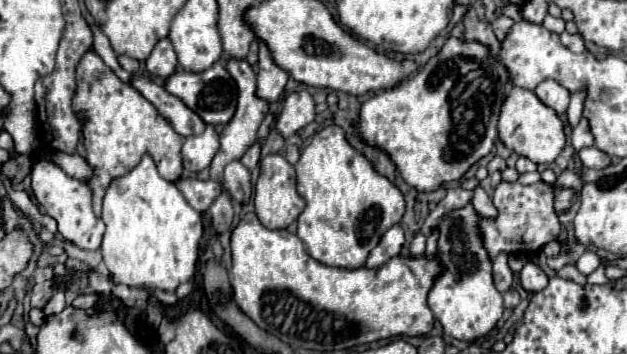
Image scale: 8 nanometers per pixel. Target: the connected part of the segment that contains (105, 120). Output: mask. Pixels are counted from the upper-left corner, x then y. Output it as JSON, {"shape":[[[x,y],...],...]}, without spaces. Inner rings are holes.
{"shape":[[[88,51],[82,57],[76,69],[76,83],[78,89],[74,95],[74,111],[78,113],[78,117],[80,113],[86,113],[86,123],[82,129],[86,159],[96,169],[98,177],[88,181],[88,185],[94,191],[92,203],[96,215],[100,215],[102,197],[112,177],[120,177],[132,171],[144,153],[152,155],[164,179],[168,181],[180,179],[184,137],[172,131],[172,123],[168,123],[168,119],[164,119],[150,101],[146,101],[132,85],[122,83],[94,51]]]}

